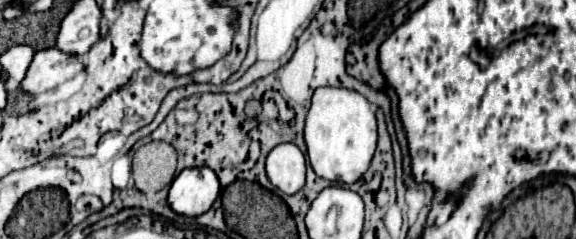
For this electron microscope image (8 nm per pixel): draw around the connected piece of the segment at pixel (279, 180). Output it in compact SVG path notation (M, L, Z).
M278 144L266 158L266 174L274 188L284 194L296 194L306 180L304 154L296 144Z

